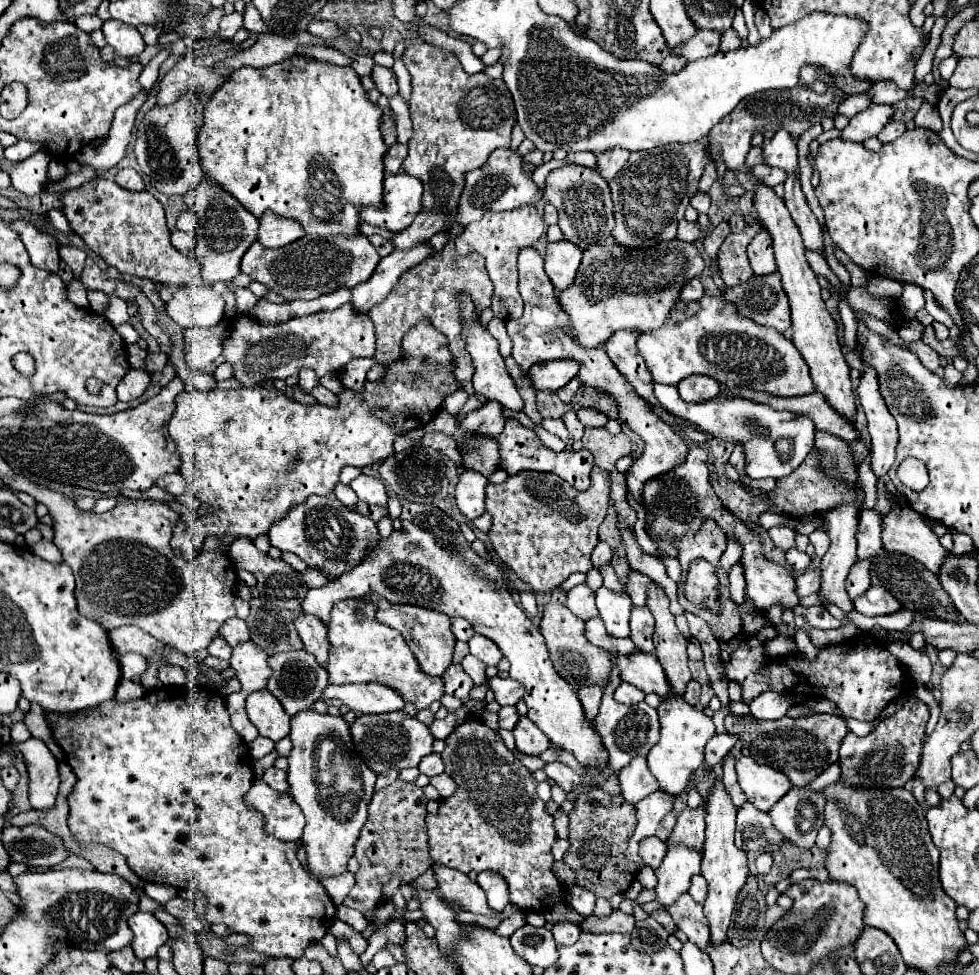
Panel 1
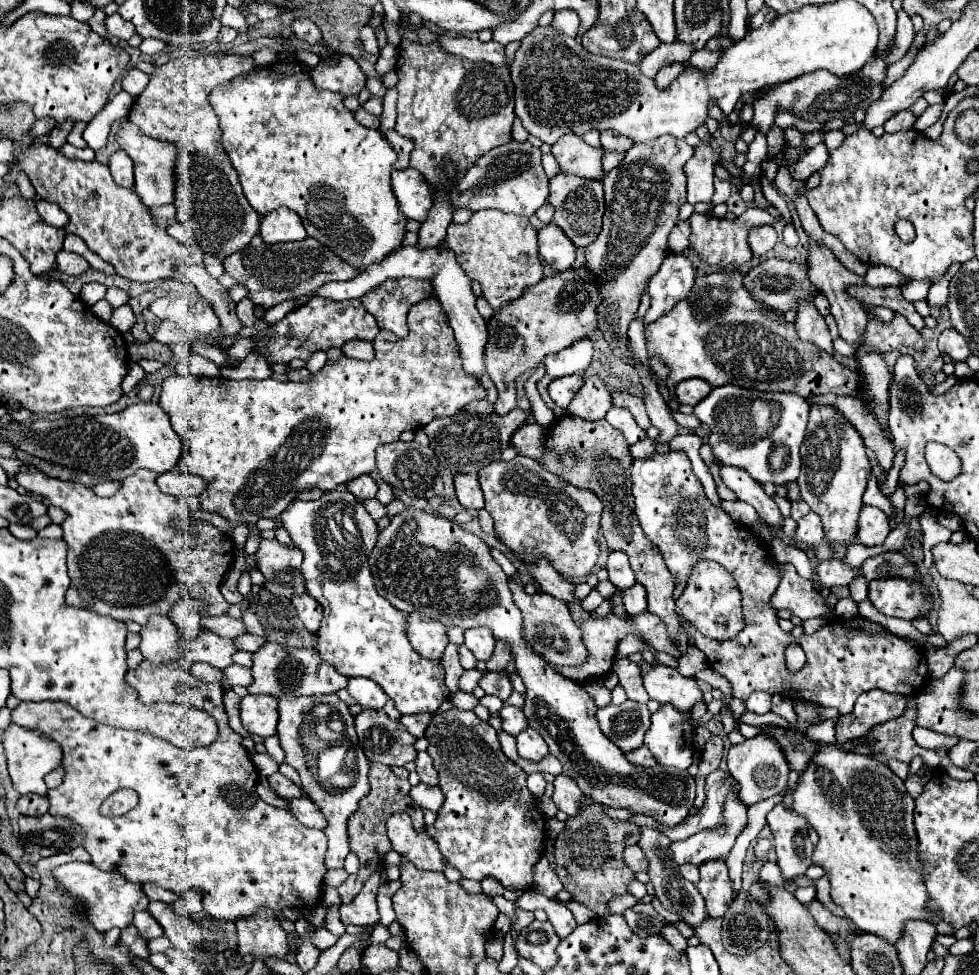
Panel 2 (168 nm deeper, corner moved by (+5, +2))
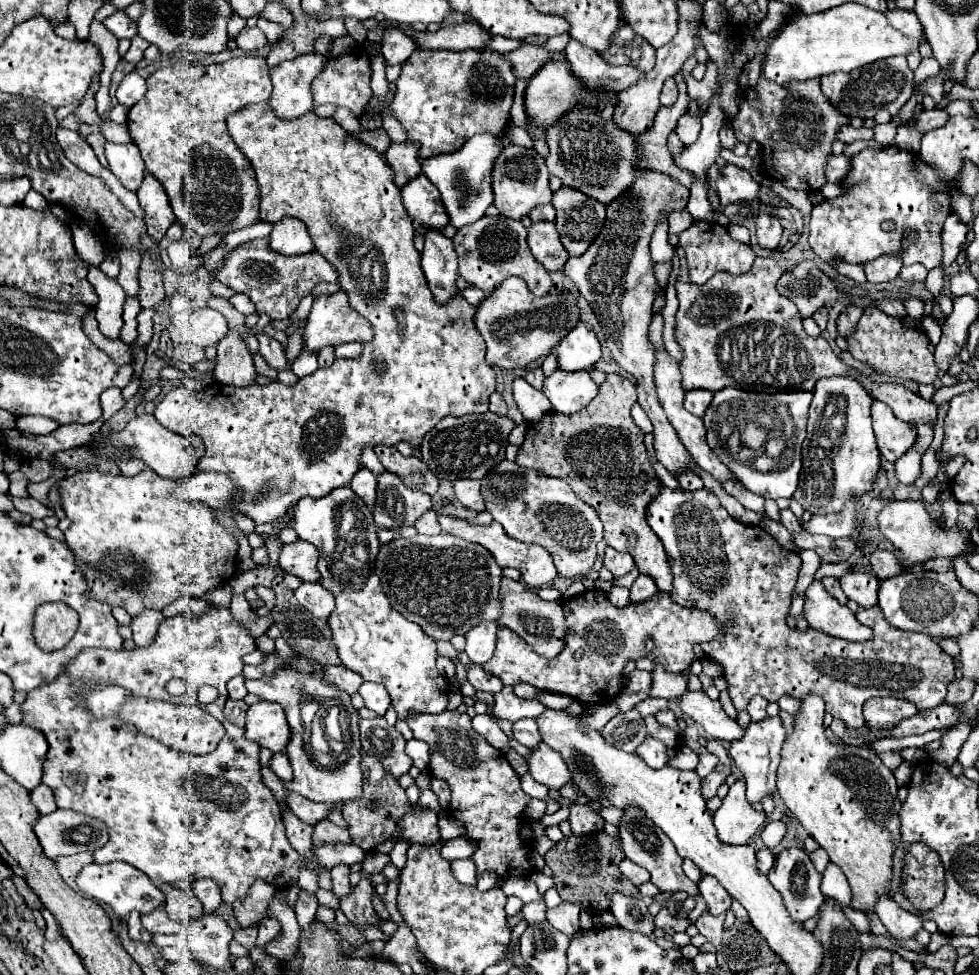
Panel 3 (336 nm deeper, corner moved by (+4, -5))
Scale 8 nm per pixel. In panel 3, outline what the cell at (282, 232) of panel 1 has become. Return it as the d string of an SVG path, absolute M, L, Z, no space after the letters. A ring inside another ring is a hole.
M281 218L273 224L271 250L285 256L301 256L315 252L307 226L299 218Z

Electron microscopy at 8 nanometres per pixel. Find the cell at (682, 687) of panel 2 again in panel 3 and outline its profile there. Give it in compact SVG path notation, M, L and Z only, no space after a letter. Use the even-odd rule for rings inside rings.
M687 690L679 700L683 716L693 718L697 724L701 724L711 738L735 742L743 738L743 728L737 724L737 720L729 718L725 710L721 708L719 700L711 700L703 690L691 692Z

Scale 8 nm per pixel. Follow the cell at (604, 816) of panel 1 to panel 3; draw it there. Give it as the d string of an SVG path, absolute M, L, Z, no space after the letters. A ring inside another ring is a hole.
M603 830L591 836L569 836L557 842L547 854L545 862L553 870L553 882L559 896L565 902L579 902L583 910L591 916L599 916L609 910L609 896L613 892L623 892L627 896L639 896L637 886L629 882L621 870L619 862L623 860L623 848L619 838L611 838Z

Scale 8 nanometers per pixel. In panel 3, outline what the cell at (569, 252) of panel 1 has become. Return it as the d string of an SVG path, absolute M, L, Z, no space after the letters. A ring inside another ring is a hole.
M533 222L529 226L529 248L539 264L543 264L545 270L561 270L567 256L567 250L561 244L561 238L555 230L553 222Z

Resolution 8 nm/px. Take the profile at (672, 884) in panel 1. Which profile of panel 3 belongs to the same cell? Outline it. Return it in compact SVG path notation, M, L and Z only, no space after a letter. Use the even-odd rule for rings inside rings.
M737 780L715 812L715 828L725 844L747 844L759 826L767 820L765 812L757 812L745 798L745 782Z

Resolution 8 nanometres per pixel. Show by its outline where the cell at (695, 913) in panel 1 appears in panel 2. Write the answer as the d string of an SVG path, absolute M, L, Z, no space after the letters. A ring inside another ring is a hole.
M642 827L640 829L642 835L640 835L640 841L638 845L642 847L642 851L646 853L646 859L648 859L648 875L650 875L650 881L656 889L656 897L658 901L668 909L668 907L676 907L678 909L678 915L682 917L682 921L686 921L690 927L698 927L706 917L706 907L704 907L704 899L702 895L698 893L698 889L686 881L680 871L678 871L678 865L672 861L672 853L670 853L670 841L658 831L658 829L648 829L648 827Z

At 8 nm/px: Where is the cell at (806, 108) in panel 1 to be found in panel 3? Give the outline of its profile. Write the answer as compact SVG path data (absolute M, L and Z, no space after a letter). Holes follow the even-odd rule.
M891 56L849 74L829 74L821 78L821 90L831 100L831 104L849 118L859 116L867 120L877 114L877 108L889 110L891 114L897 114L901 110L901 106L913 96L913 72L909 70L905 56Z

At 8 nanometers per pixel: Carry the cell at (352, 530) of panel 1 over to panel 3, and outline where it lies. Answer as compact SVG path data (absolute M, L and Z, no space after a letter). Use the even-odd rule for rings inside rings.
M341 486L337 490L331 490L323 498L301 498L293 508L293 528L301 540L307 540L319 548L321 558L317 568L321 572L321 584L333 592L337 602L335 610L329 616L329 628L333 630L333 642L339 650L343 666L359 672L369 682L383 684L401 720L405 720L409 712L427 712L427 714L443 712L447 708L449 682L441 678L441 674L435 668L437 660L435 640L429 638L417 624L401 616L401 612L391 608L387 596L379 586L379 578L373 572L375 556L379 552L379 540L369 506L365 506L365 502L361 502L361 498L357 498L349 486Z

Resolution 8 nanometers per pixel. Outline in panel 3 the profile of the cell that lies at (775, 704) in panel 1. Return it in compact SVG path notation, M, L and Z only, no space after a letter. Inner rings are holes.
M753 696L753 698L749 700L747 712L749 712L749 716L751 716L751 720L753 720L753 722L757 722L757 720L763 720L763 718L767 716L767 712L765 712L767 704L769 704L769 702L767 702L765 698L761 698L761 696Z

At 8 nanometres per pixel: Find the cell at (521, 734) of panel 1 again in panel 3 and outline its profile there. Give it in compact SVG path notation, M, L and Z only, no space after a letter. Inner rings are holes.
M539 744L539 748L531 752L527 764L529 774L549 788L561 790L563 786L573 782L573 778L569 778L569 768L565 766L561 754L557 754L553 748L545 744Z

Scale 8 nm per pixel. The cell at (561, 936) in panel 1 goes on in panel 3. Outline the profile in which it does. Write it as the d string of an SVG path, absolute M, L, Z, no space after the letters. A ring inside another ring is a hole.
M561 902L559 906L547 910L547 922L571 938L579 930L579 912L581 904Z

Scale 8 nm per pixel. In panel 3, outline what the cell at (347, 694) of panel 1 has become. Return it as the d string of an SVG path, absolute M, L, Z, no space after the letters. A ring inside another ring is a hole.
M363 682L359 688L359 694L363 696L365 706L377 714L385 714L385 710L391 706L391 698L385 686L377 686L375 682Z

